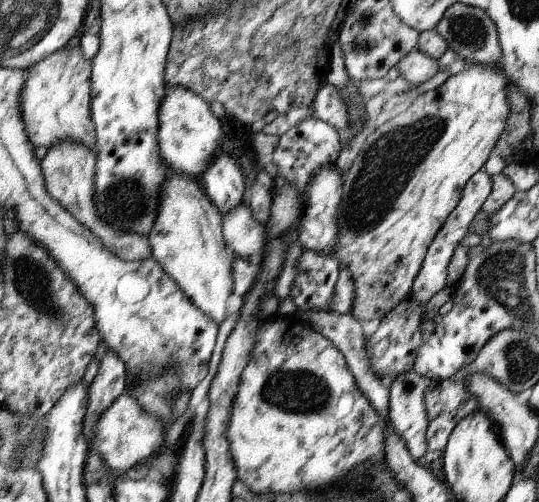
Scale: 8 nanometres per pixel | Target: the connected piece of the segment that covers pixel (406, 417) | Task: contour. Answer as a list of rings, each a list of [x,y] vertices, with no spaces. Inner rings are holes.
[[[412,369],[397,376],[388,384],[388,387],[389,405],[387,415],[392,430],[399,436],[401,442],[405,444],[409,455],[416,462],[420,462],[422,456],[428,452],[426,450],[426,440],[424,440],[424,434],[427,434],[429,424],[428,410],[425,406],[425,394],[429,392],[430,380]]]

